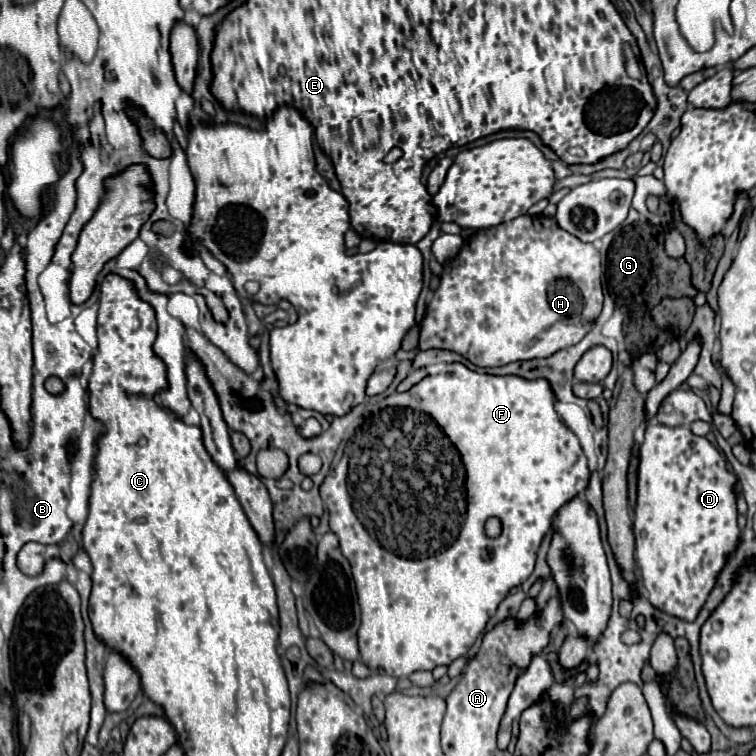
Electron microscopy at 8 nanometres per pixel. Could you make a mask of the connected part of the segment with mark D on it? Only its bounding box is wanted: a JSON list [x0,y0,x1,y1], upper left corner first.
[633,425,738,621]

